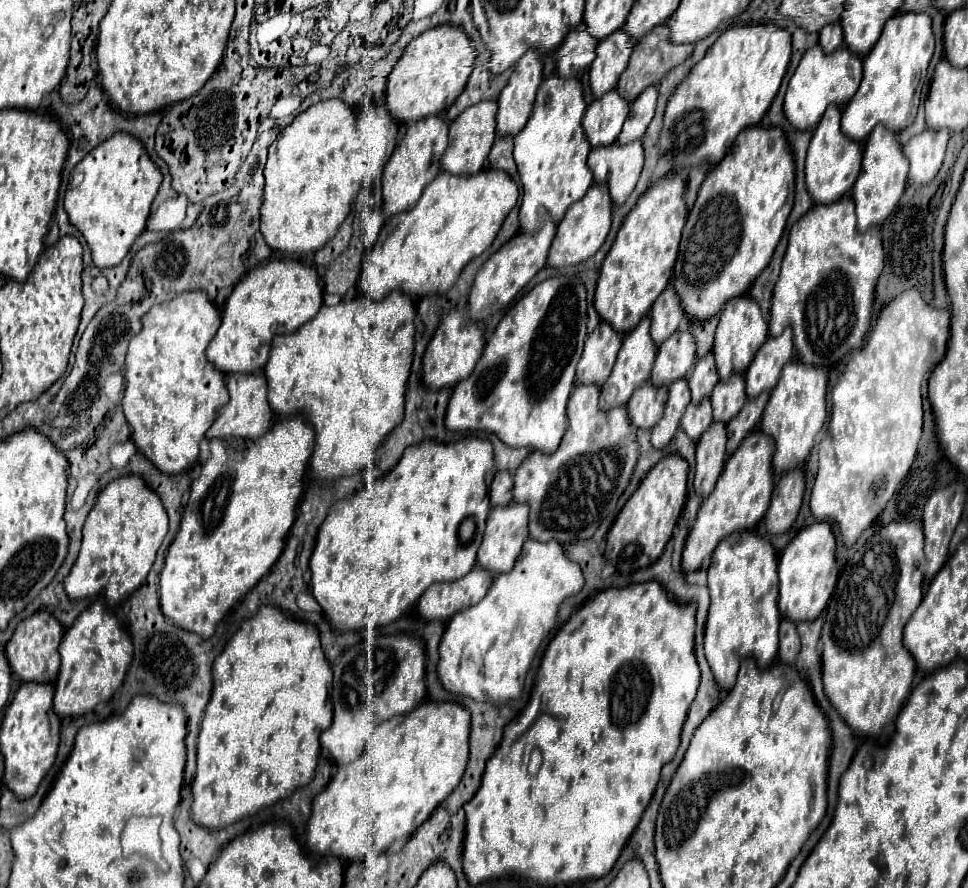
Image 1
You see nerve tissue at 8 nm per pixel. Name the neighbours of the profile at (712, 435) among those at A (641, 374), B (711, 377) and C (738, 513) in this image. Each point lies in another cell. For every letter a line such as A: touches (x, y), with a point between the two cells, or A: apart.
A: apart
B: apart
C: touches (717, 478)

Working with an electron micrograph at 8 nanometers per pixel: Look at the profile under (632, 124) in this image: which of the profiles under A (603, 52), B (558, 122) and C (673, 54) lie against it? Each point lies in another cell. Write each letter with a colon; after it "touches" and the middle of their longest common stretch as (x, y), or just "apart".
A: apart
B: apart
C: touches (643, 90)

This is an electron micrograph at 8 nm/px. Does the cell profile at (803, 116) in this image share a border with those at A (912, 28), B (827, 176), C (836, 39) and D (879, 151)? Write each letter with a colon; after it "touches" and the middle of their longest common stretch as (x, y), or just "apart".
A: touches (858, 87)
B: touches (825, 110)
C: touches (830, 51)
D: apart

